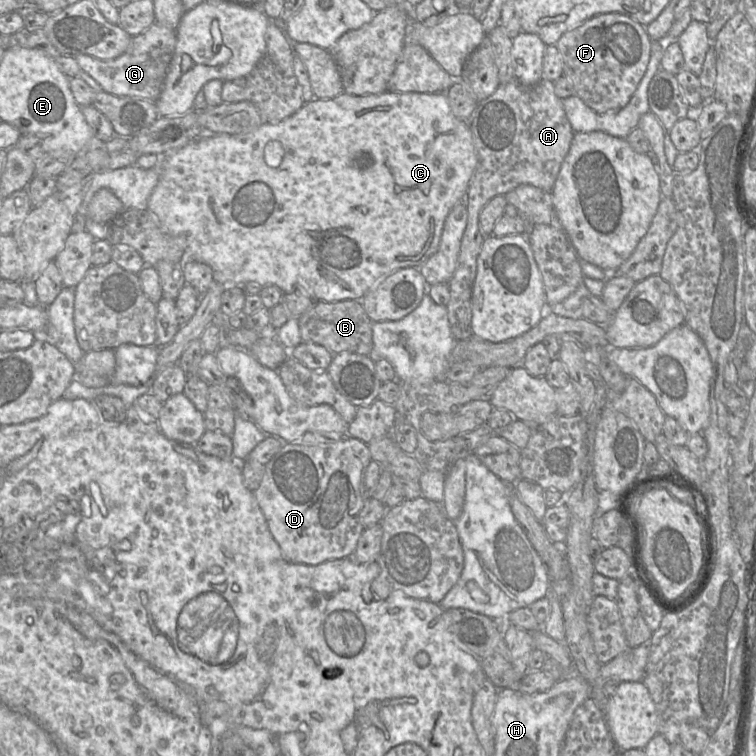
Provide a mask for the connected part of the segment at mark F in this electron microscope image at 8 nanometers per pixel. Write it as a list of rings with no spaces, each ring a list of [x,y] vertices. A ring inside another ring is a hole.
[[[615,12],[590,18],[564,33],[554,45],[563,59],[563,75],[572,83],[576,96],[597,113],[614,112],[628,104],[646,72],[651,54],[651,38],[646,26]]]

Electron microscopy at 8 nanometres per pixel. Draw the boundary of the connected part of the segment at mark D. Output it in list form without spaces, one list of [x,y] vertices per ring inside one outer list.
[[[344,435],[340,440],[318,445],[284,443],[265,464],[259,487],[253,492],[268,528],[283,557],[291,563],[318,565],[328,560],[351,557],[364,531],[359,512],[364,506],[362,487],[365,471],[372,461],[367,443]]]

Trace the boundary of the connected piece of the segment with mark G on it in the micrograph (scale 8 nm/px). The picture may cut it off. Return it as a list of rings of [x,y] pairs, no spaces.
[[[154,22],[141,34],[132,36],[126,51],[114,59],[100,60],[90,55],[73,57],[82,71],[93,77],[103,91],[116,96],[138,97],[156,102],[162,91],[176,42],[176,29]]]

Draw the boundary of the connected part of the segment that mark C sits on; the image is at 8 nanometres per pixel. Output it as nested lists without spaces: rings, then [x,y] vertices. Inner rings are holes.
[[[386,91],[380,94],[352,95],[343,92],[334,98],[314,98],[312,101],[304,103],[304,105],[293,115],[278,123],[263,123],[248,133],[238,135],[214,134],[211,136],[199,137],[186,146],[179,148],[164,157],[160,157],[158,166],[159,180],[148,199],[147,209],[159,218],[161,226],[164,228],[164,232],[173,236],[184,236],[188,247],[192,251],[192,259],[209,265],[213,271],[213,279],[225,286],[241,285],[246,282],[257,282],[263,287],[267,285],[276,285],[283,293],[287,294],[293,292],[303,293],[314,301],[337,302],[352,299],[362,300],[362,298],[371,289],[394,271],[411,266],[420,268],[433,254],[438,251],[445,219],[456,203],[466,199],[469,181],[476,169],[477,163],[478,156],[469,123],[458,119],[453,114],[446,93],[404,93]]]

